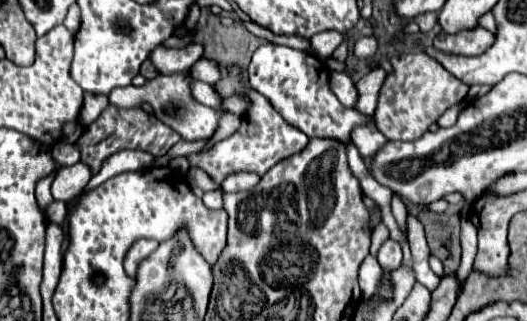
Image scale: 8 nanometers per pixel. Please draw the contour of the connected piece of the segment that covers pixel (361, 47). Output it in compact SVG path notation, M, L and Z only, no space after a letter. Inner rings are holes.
M369 35L369 37L361 37L361 39L355 43L353 53L355 53L355 57L359 57L359 59L371 59L371 57L377 53L377 47L379 47L377 37L375 37L375 35Z

